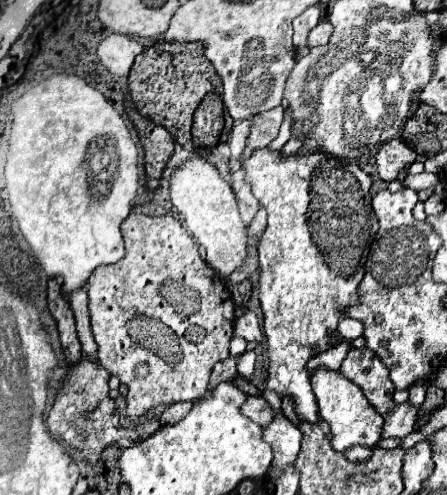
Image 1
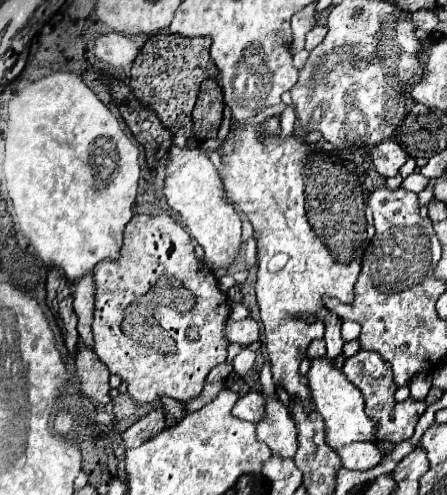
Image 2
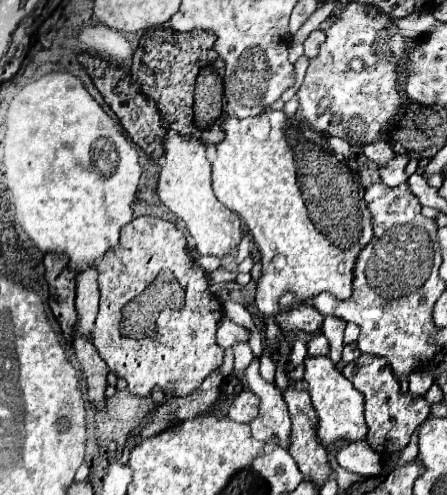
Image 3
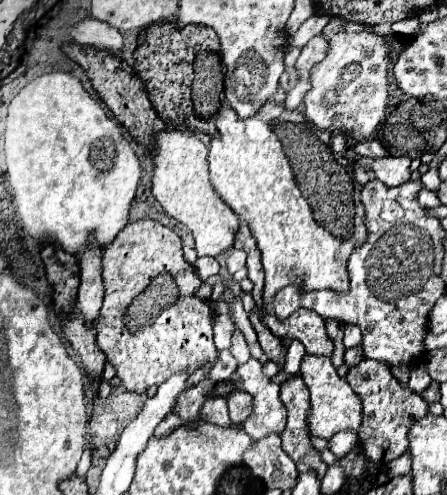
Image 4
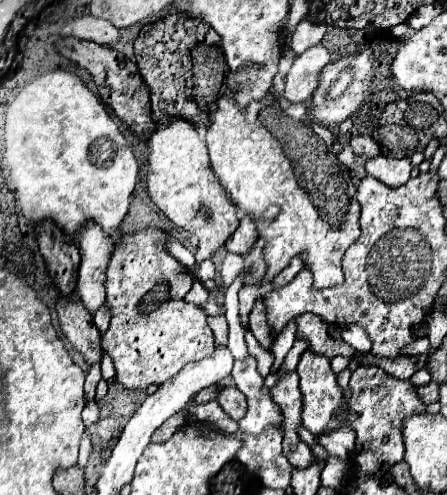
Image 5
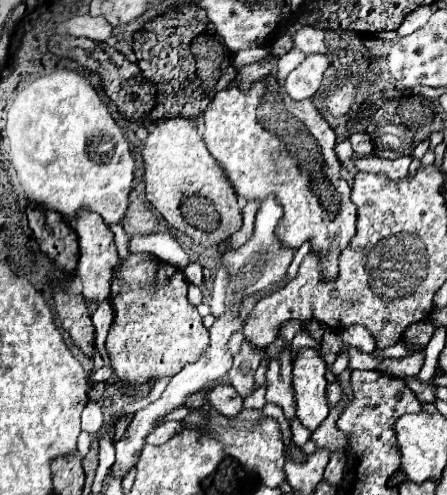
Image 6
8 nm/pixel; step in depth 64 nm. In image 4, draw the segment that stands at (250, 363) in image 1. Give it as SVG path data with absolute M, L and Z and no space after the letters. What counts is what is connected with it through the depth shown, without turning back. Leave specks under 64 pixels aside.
M238 326L234 328L234 334L232 334L232 346L230 346L230 352L232 352L232 356L234 356L240 364L244 364L244 360L250 358L248 344L246 344L246 340L244 340L244 336L242 336L242 332L240 332Z

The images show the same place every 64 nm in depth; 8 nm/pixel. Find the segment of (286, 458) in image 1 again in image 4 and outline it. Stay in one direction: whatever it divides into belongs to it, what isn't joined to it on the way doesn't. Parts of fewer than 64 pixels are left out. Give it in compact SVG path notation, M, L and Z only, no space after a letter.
M250 358L246 364L236 368L236 374L242 380L242 390L248 392L254 400L252 414L242 422L242 430L258 440L258 436L268 436L272 432L282 434L286 424L284 404L278 398L278 386L270 382L268 376L262 374L262 364Z

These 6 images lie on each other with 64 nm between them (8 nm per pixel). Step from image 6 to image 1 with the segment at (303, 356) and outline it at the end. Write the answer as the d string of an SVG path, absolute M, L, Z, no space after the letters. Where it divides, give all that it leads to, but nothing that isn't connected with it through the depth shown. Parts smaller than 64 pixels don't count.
M320 366L312 372L310 382L312 382L312 390L316 394L318 414L330 426L330 432L332 432L332 442L330 444L336 452L346 452L348 448L358 446L358 444L374 446L380 440L382 418L380 418L378 412L374 412L374 408L368 404L368 400L364 398L364 394L360 392L360 388L356 384L352 384L340 372L328 370L324 366Z

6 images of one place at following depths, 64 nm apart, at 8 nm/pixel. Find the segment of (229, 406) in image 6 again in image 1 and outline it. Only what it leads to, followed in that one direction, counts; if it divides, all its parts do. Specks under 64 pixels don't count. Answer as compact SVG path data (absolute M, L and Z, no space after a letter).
M248 396L246 402L240 406L240 412L260 426L264 426L264 424L268 424L268 420L272 420L272 408L262 396Z

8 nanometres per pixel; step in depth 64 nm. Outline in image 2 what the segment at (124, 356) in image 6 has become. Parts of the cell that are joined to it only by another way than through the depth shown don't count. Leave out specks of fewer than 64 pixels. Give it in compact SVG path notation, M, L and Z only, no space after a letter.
M136 214L124 228L120 258L96 264L94 284L94 350L110 374L118 374L128 384L128 394L142 404L156 402L162 394L180 402L198 396L208 372L226 360L228 342L224 338L224 324L230 312L216 276L194 256L188 232L170 216Z

